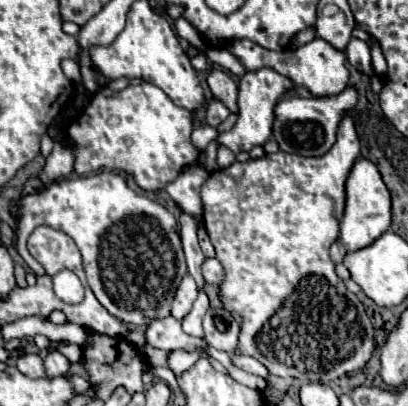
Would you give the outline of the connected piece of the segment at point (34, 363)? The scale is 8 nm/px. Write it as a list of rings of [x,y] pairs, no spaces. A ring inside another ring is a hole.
[[[30,354],[18,360],[16,368],[20,372],[24,372],[28,378],[43,378],[46,376],[42,358],[38,354]]]

